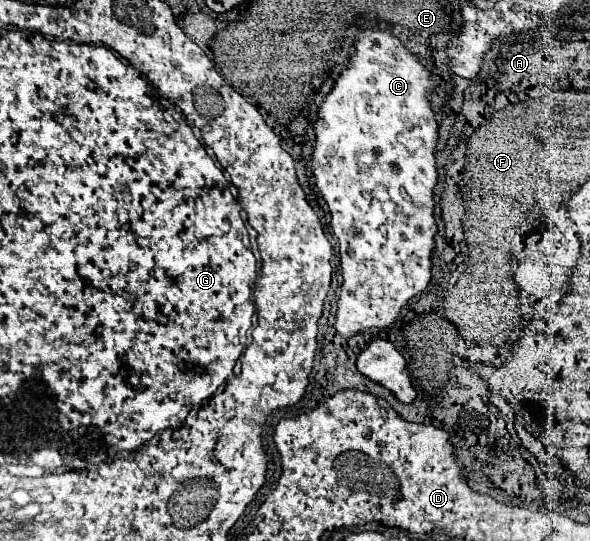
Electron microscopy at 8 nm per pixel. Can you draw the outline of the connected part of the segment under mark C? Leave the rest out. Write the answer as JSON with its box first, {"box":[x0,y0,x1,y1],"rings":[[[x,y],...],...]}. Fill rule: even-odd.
{"box":[312,30,438,338],"rings":[[[364,30],[360,38],[354,44],[356,54],[350,58],[348,68],[338,76],[336,86],[328,94],[328,98],[320,106],[320,120],[316,122],[316,146],[312,154],[312,172],[316,178],[316,186],[322,192],[330,214],[332,214],[332,232],[338,238],[338,252],[340,252],[340,266],[342,266],[342,278],[344,284],[340,288],[338,298],[338,310],[336,310],[336,330],[350,338],[366,328],[386,328],[390,326],[396,316],[400,314],[402,306],[426,290],[430,282],[430,254],[434,248],[434,234],[436,234],[436,220],[434,220],[434,186],[438,182],[436,162],[434,162],[434,146],[438,138],[438,122],[434,118],[434,112],[428,102],[428,90],[432,88],[432,74],[418,62],[416,56],[410,54],[408,48],[400,40],[396,40],[392,34],[382,30]]]}

